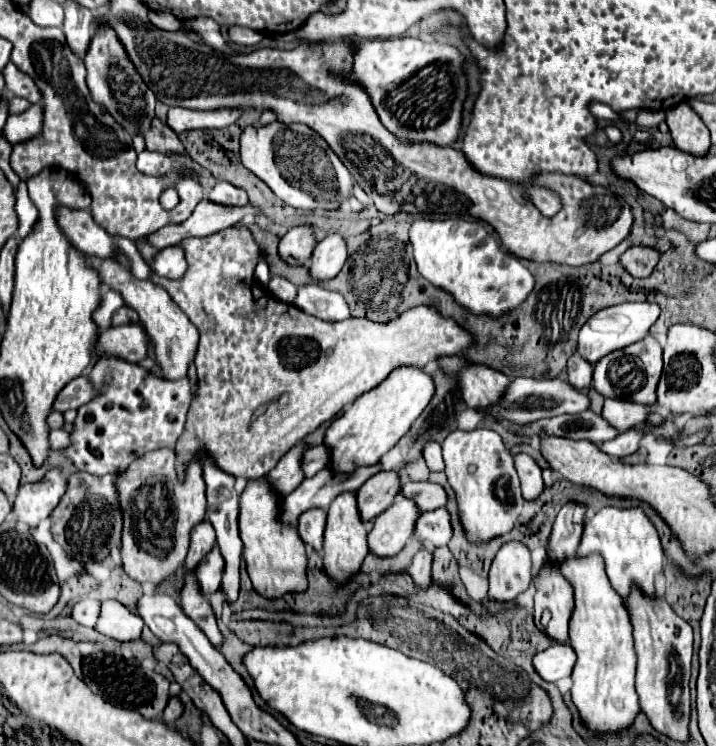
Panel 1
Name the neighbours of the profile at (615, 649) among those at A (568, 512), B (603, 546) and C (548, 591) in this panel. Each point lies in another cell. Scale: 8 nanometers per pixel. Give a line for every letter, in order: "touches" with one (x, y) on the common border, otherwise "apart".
A: touches (567, 558)
B: touches (605, 572)
C: touches (573, 598)

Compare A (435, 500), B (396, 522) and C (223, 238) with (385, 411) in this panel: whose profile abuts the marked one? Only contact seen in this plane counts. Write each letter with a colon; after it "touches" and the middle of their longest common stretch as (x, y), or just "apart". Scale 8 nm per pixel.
A: apart
B: apart
C: touches (378, 384)

